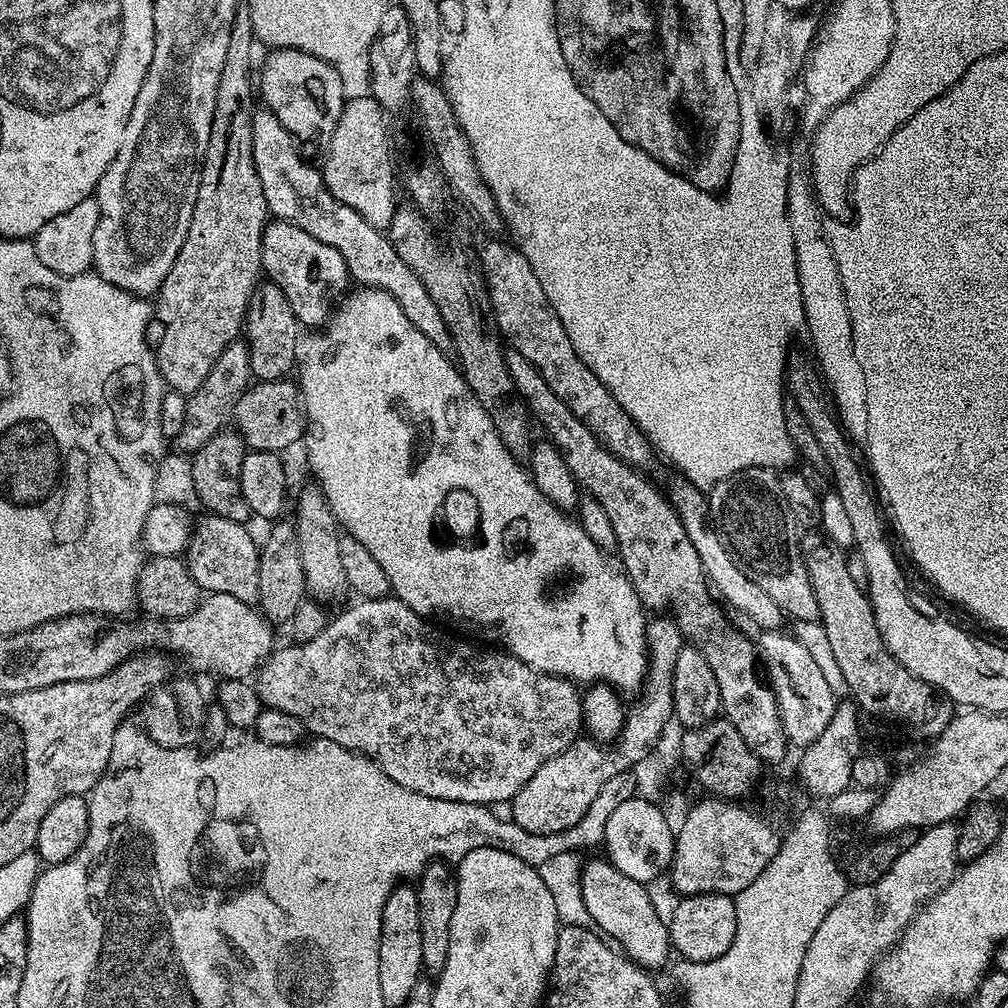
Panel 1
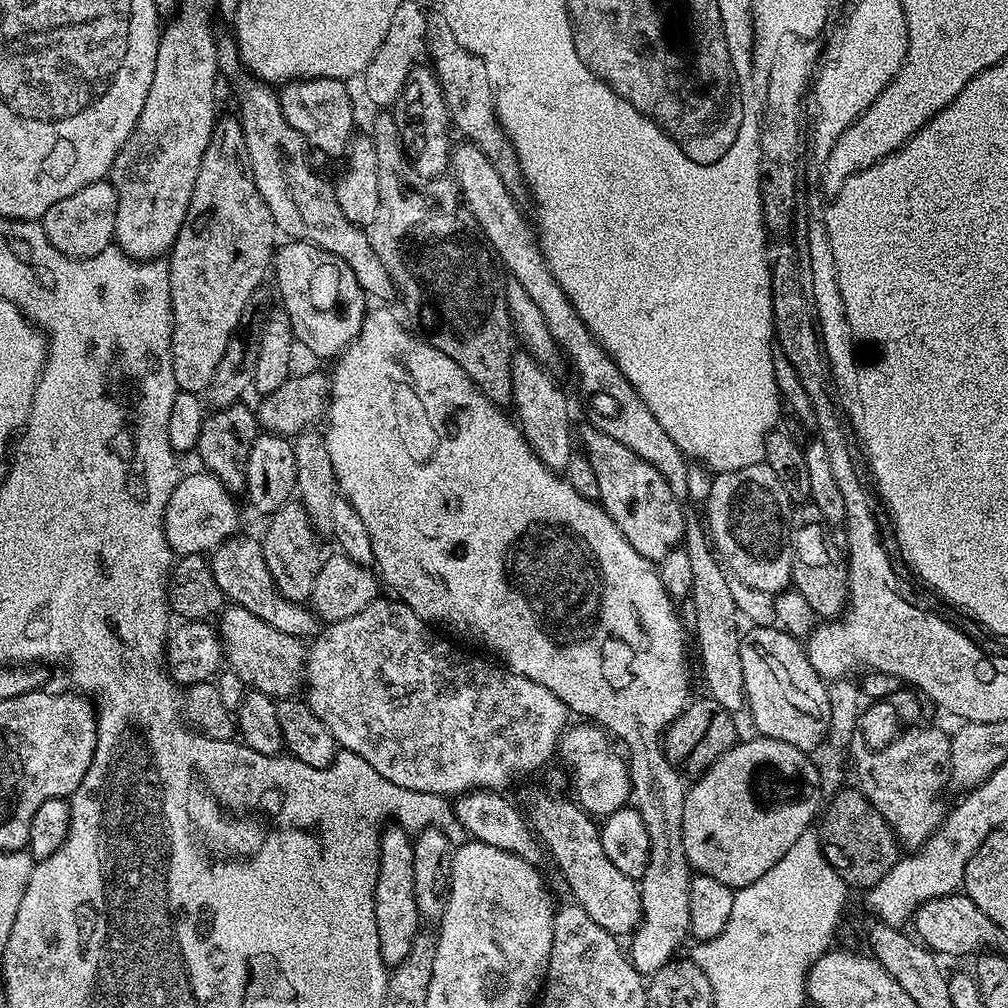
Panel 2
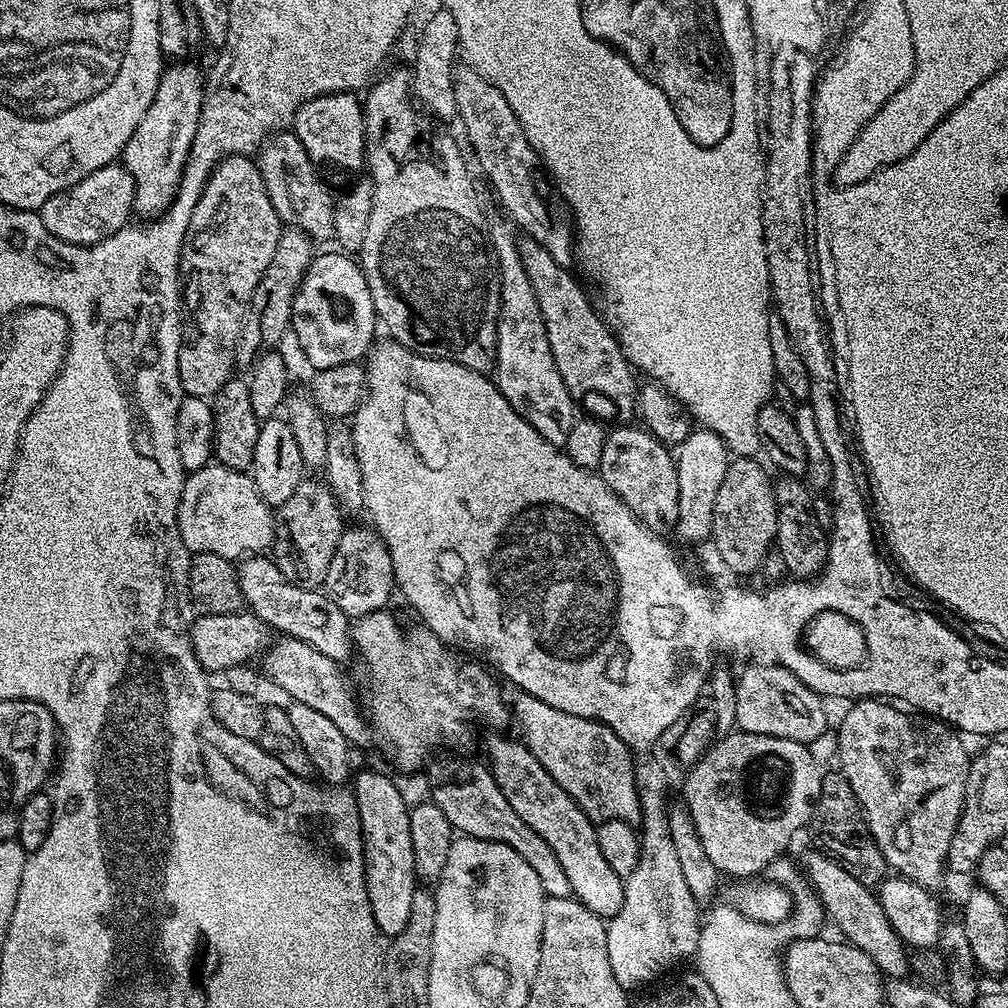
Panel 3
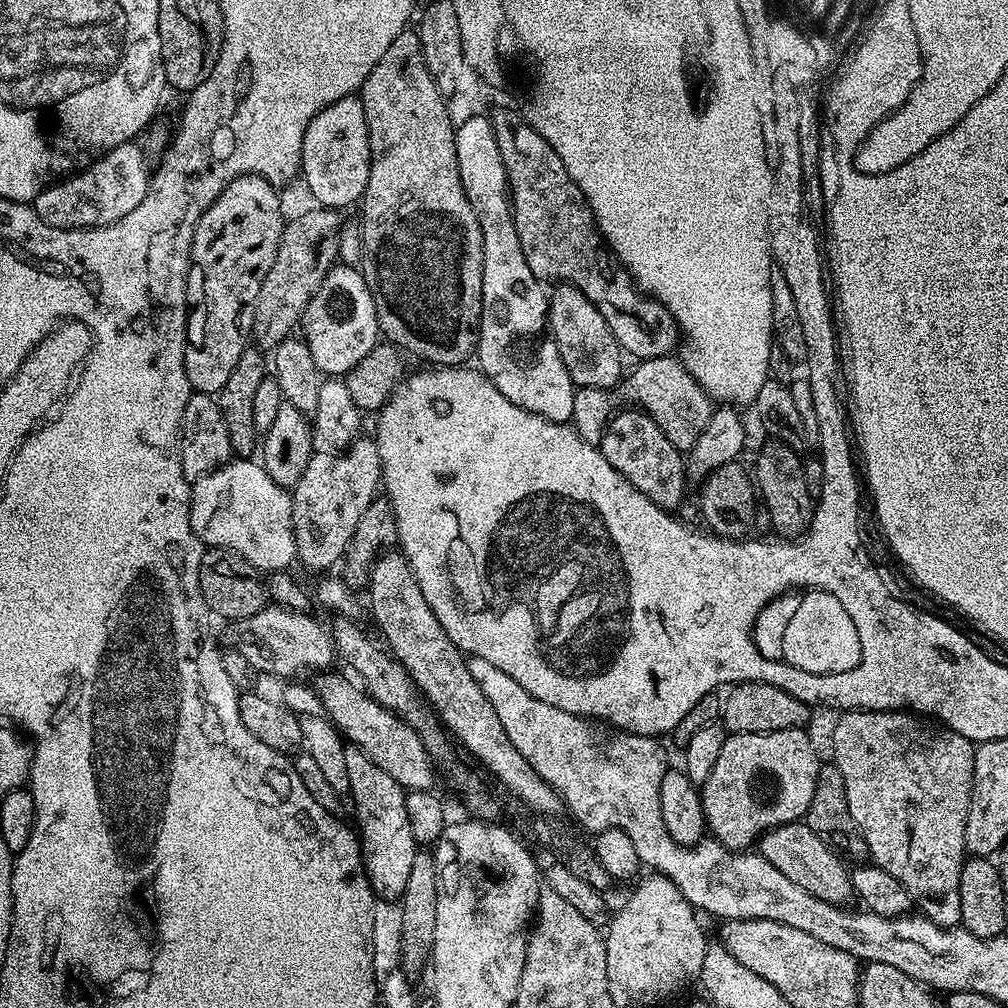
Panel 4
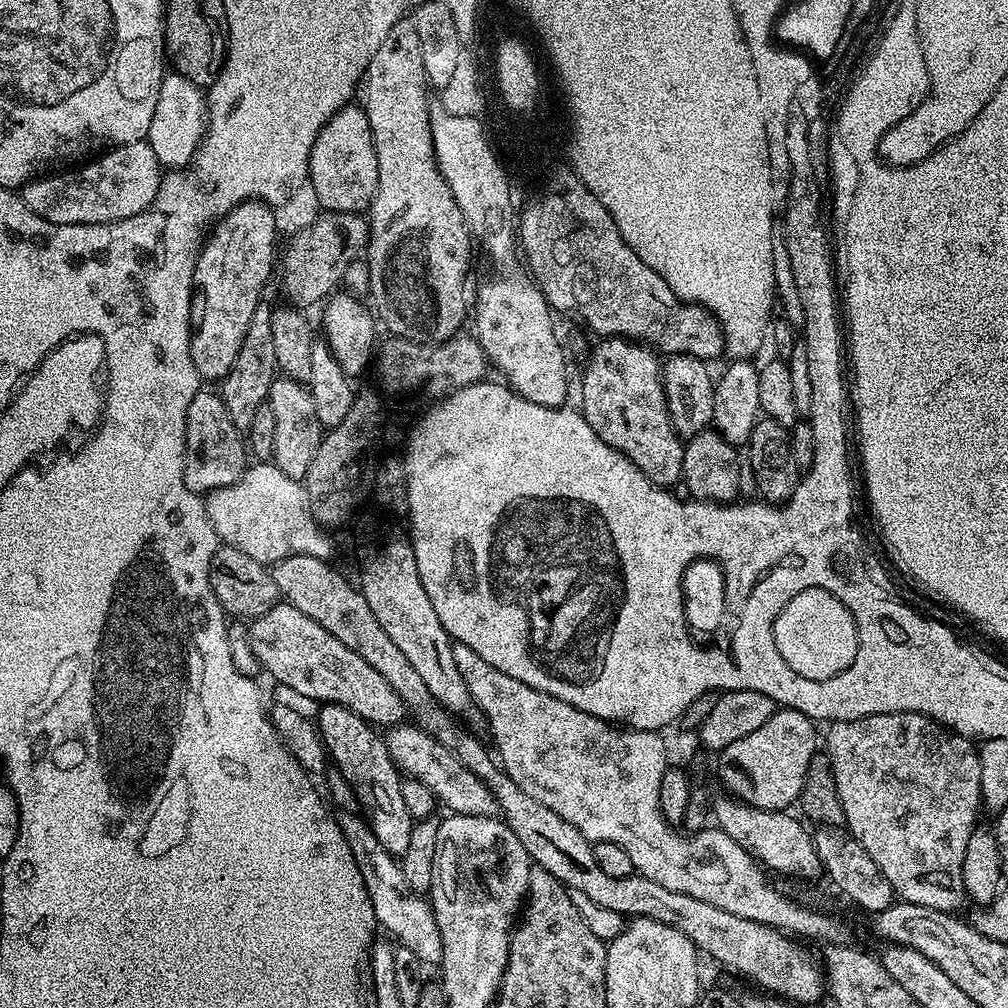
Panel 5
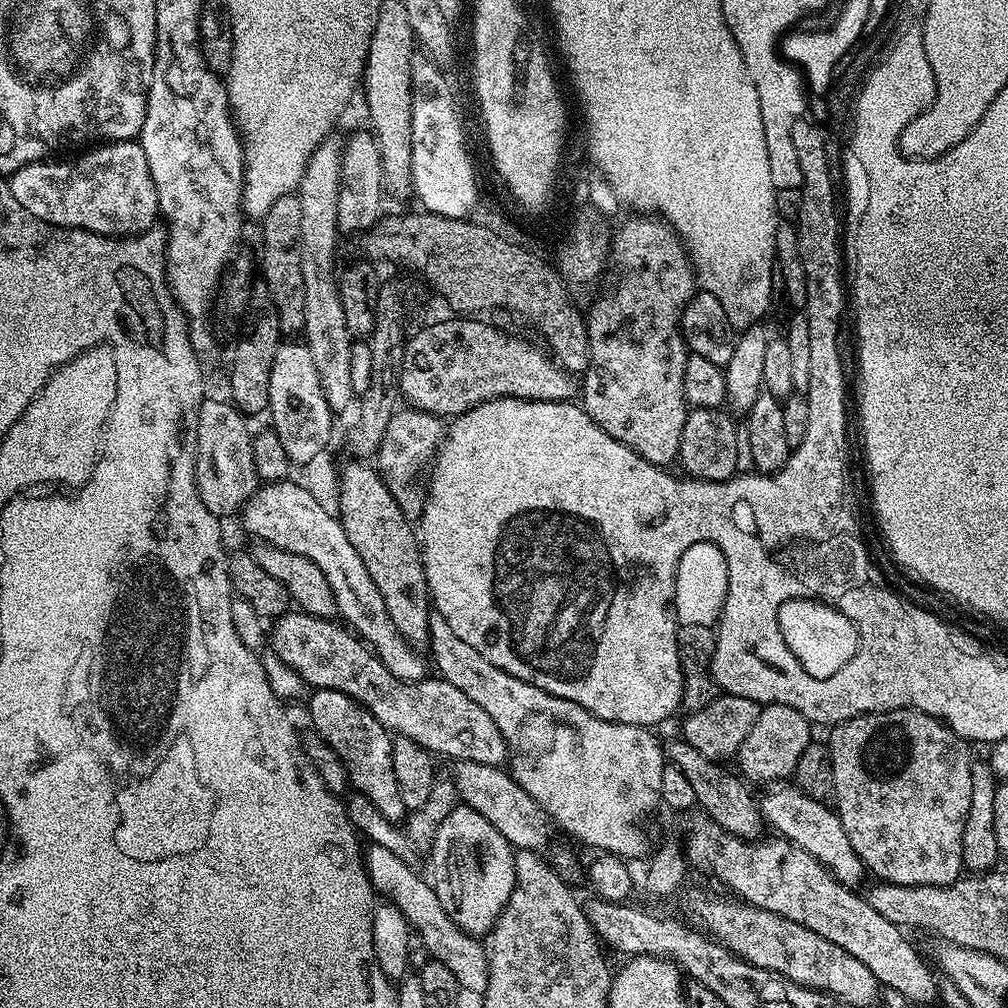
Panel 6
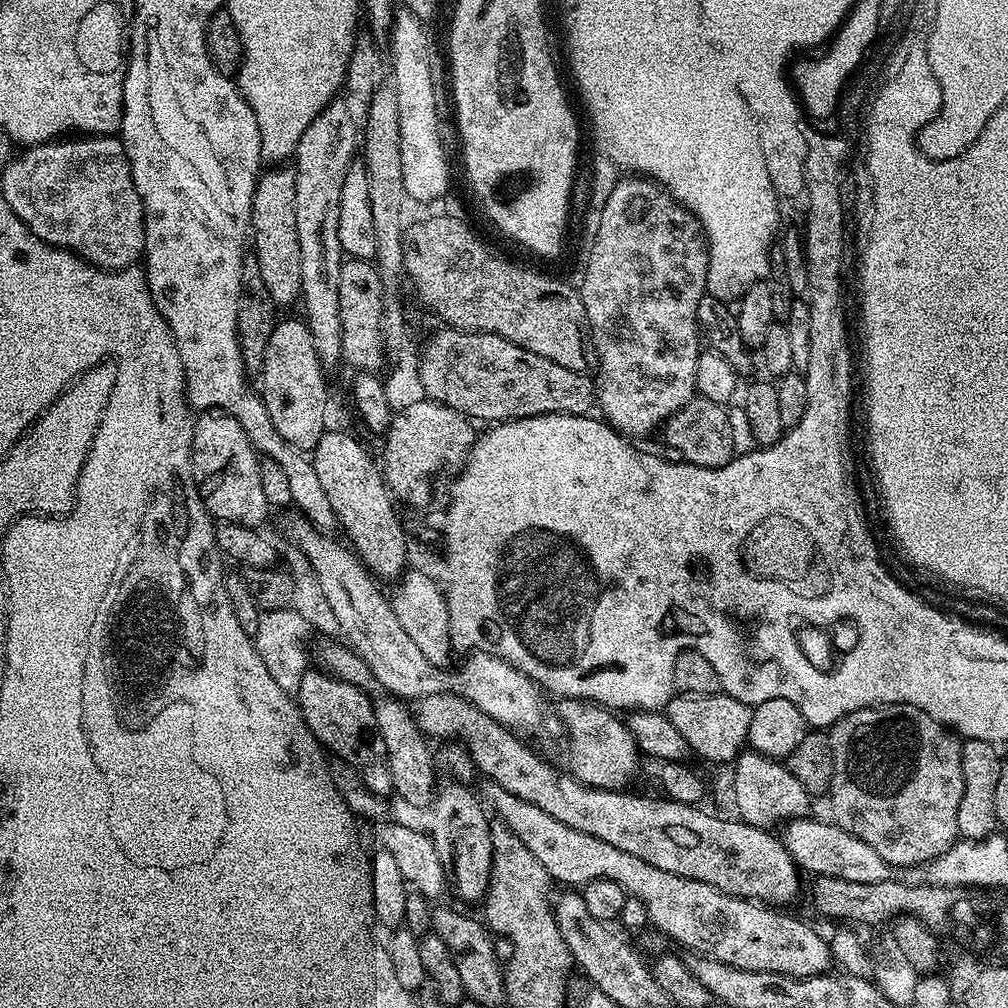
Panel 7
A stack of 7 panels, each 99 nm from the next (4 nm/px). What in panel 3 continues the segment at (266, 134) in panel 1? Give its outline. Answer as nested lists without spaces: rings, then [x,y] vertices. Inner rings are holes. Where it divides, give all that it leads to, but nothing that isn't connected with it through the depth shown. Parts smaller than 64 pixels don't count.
[[[291,130],[274,132],[263,144],[258,153],[258,167],[262,174],[262,182],[266,186],[266,194],[270,194],[270,202],[278,214],[281,225],[301,228],[313,241],[333,239],[334,230],[334,195],[320,181],[316,173],[317,165],[306,154],[306,146],[296,133]]]

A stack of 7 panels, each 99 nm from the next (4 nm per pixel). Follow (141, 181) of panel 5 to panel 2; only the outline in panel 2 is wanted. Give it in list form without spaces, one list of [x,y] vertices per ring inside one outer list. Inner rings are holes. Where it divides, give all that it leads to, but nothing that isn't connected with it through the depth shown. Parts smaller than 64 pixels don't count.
[[[107,179],[87,184],[85,188],[78,190],[78,194],[70,194],[70,198],[62,198],[62,202],[54,202],[54,206],[46,210],[42,218],[46,238],[62,254],[76,260],[102,254],[102,250],[110,247],[114,240],[117,206],[116,191]]]

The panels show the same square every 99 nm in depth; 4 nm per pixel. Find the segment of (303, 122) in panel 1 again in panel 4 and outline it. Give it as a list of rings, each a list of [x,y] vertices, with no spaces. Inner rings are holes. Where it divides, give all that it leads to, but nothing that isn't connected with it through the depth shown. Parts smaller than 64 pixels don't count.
[[[359,95],[342,98],[314,114],[302,138],[300,172],[319,207],[345,210],[363,197],[370,178],[370,138]]]

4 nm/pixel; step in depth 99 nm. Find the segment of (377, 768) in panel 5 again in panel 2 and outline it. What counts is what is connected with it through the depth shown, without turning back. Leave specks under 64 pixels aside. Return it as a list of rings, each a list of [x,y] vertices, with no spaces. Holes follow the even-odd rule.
[[[388,826],[380,834],[380,869],[376,879],[374,914],[378,922],[378,942],[385,965],[395,966],[410,954],[416,935],[422,931],[418,902],[414,902],[413,837],[399,826]]]

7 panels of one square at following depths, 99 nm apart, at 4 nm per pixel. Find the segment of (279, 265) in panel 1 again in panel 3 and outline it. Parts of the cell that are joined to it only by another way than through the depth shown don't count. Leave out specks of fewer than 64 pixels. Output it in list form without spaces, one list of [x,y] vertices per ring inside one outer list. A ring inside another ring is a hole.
[[[340,250],[335,251],[336,252],[324,252],[321,256],[319,253],[319,255],[313,259],[311,266],[304,272],[304,277],[300,283],[300,289],[296,292],[295,298],[290,301],[290,308],[292,308],[292,332],[296,335],[296,340],[300,343],[300,348],[304,351],[305,358],[313,364],[311,367],[316,370],[363,361],[373,347],[374,339],[372,340],[372,335],[375,334],[376,328],[378,332],[378,321],[376,318],[376,311],[374,310],[374,298],[370,298],[370,286],[366,286],[364,271],[351,255],[345,254]]]

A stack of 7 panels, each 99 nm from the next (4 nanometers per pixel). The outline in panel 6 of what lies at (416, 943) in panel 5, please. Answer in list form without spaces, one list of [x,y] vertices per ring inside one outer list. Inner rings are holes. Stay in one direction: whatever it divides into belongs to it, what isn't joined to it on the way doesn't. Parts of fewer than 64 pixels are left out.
[[[369,843],[363,851],[364,868],[373,889],[381,897],[387,898],[408,920],[408,927],[413,933],[421,936],[431,959],[444,963],[458,978],[465,993],[483,994],[488,985],[488,954],[485,945],[475,936],[462,931],[459,925],[442,910],[438,894],[434,894],[431,883],[424,880],[412,869],[413,865],[382,846]],[[384,895],[384,896],[383,896]]]

